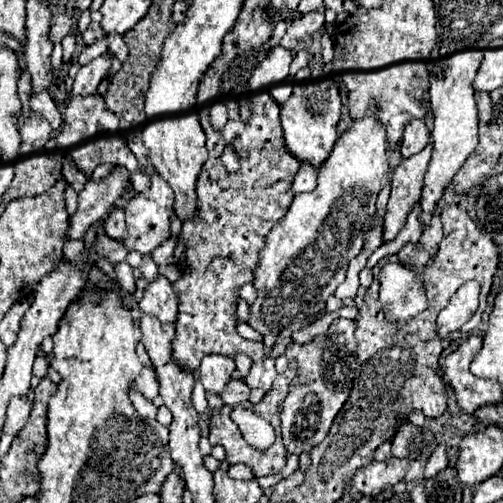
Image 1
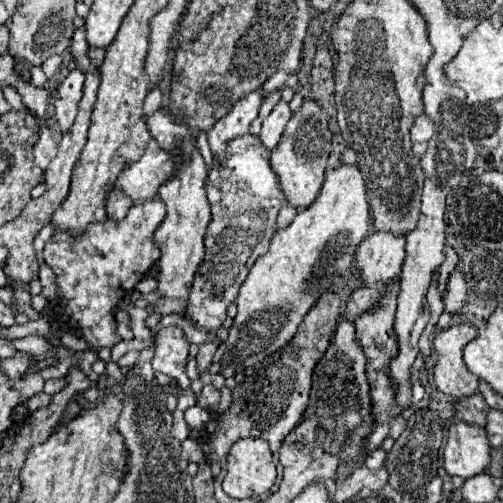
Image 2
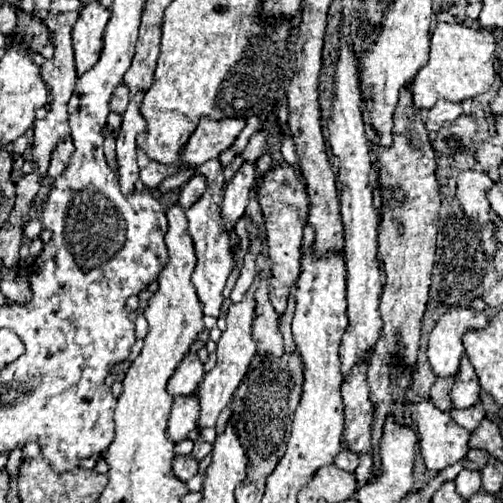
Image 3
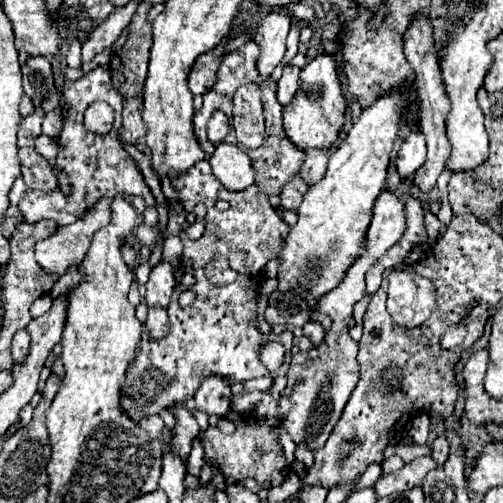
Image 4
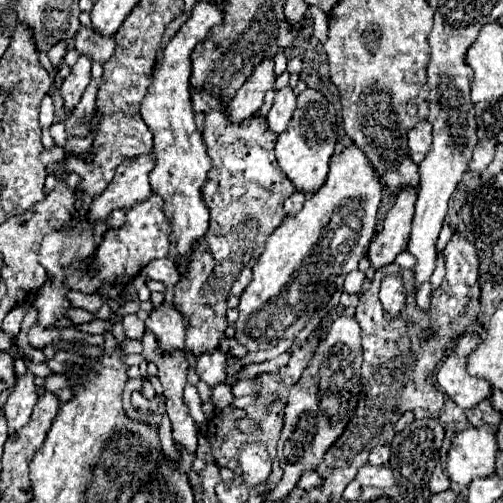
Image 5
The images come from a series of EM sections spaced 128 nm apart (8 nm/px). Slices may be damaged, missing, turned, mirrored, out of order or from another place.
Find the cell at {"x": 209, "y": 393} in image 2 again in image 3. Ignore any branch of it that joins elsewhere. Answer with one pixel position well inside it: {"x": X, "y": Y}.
{"x": 183, "y": 419}

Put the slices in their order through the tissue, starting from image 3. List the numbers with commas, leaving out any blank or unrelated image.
3, 2, 5, 1, 4

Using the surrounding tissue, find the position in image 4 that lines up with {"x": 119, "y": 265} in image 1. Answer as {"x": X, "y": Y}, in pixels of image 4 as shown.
{"x": 124, "y": 272}

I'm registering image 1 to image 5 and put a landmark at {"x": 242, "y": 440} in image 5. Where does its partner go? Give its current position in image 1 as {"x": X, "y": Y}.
{"x": 241, "y": 436}

